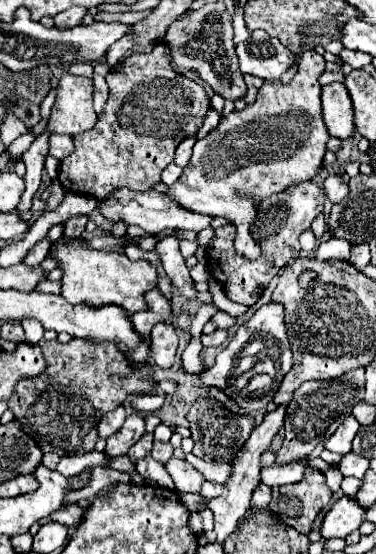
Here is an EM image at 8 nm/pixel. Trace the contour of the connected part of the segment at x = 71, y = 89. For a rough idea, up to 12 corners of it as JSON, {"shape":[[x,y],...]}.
{"shape":[[63,74],[47,130],[77,136],[97,122],[93,82]]}

